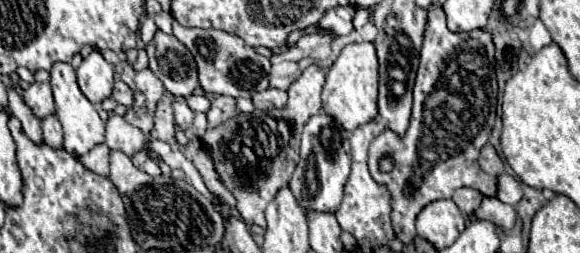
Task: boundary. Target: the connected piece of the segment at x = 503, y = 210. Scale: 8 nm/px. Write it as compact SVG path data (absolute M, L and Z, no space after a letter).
M484 198L480 208L476 210L476 218L484 218L494 222L500 230L508 230L516 222L516 212L512 206L500 202L498 198Z

